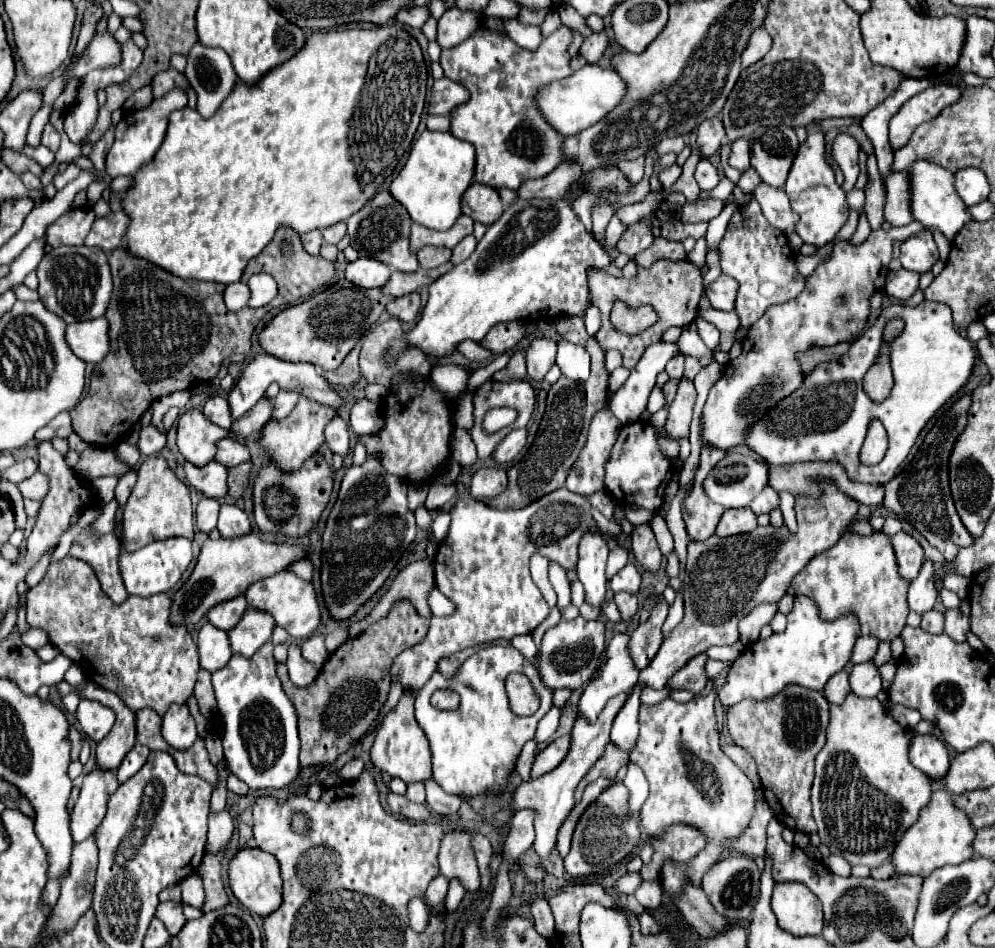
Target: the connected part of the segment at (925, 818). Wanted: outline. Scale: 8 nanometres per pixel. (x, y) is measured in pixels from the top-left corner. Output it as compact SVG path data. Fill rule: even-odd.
M933 782L933 800L927 808L919 812L919 820L905 832L903 840L895 848L895 856L891 858L893 866L899 874L917 874L927 878L933 870L945 864L961 864L975 856L973 850L975 828L969 816L955 806L951 792L943 784Z

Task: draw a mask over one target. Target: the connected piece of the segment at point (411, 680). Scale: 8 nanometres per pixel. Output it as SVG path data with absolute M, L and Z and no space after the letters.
M559 488L519 510L511 508L495 510L483 502L473 500L471 496L461 498L451 508L451 528L435 556L437 588L449 600L455 600L455 604L459 604L459 612L455 612L455 616L449 618L433 616L427 636L417 646L401 652L395 658L395 664L391 668L391 678L399 680L401 686L411 686L413 690L419 690L431 678L431 674L437 672L437 664L441 658L483 642L511 640L519 634L531 634L547 618L549 606L545 604L539 588L531 580L529 558L537 552L545 556L549 562L559 562L565 570L573 570L577 560L579 540L583 538L583 532L587 532L587 528L591 526L593 526L593 516L591 516L589 498L573 494L567 488Z

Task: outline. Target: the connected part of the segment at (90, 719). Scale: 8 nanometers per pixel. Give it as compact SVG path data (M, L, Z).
M81 700L75 716L81 732L93 742L101 742L115 722L115 714L95 700Z

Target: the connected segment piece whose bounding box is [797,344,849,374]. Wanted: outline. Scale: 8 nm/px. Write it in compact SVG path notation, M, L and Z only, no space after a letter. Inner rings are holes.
M835 344L831 348L825 348L825 346L819 346L819 348L809 348L807 352L801 352L797 356L797 362L801 364L801 370L803 374L807 374L811 368L815 368L815 364L823 362L823 360L833 360L833 358L839 358L841 352L847 352L849 344Z

